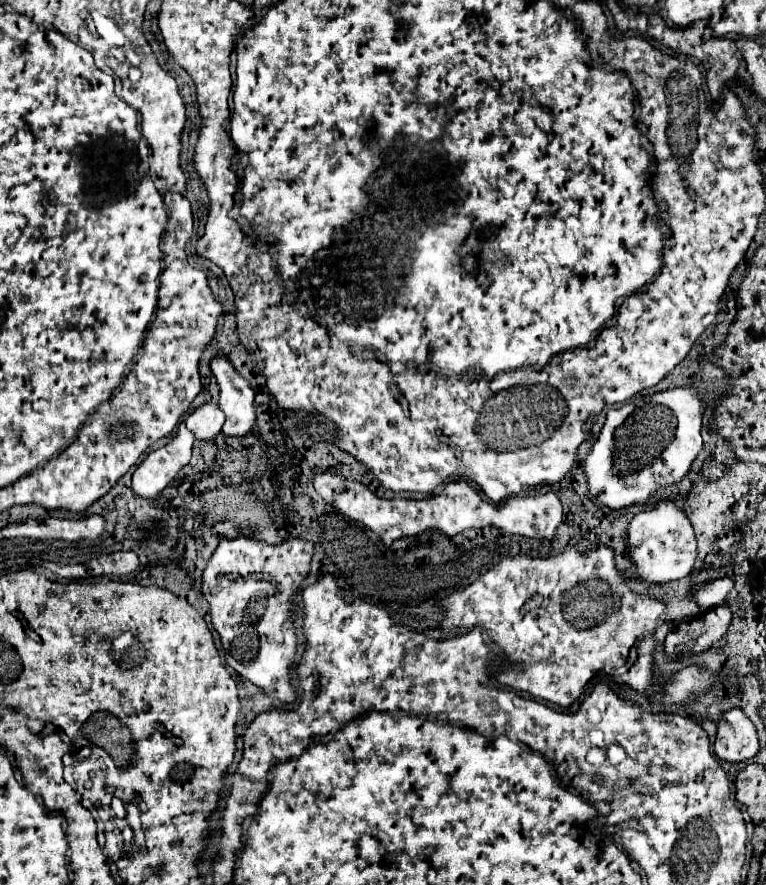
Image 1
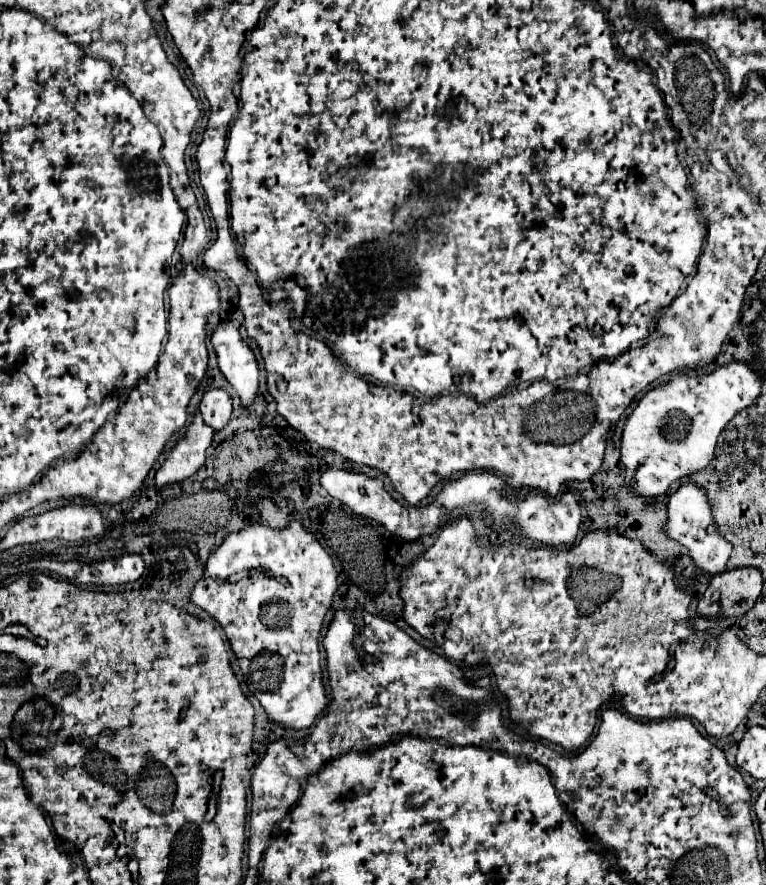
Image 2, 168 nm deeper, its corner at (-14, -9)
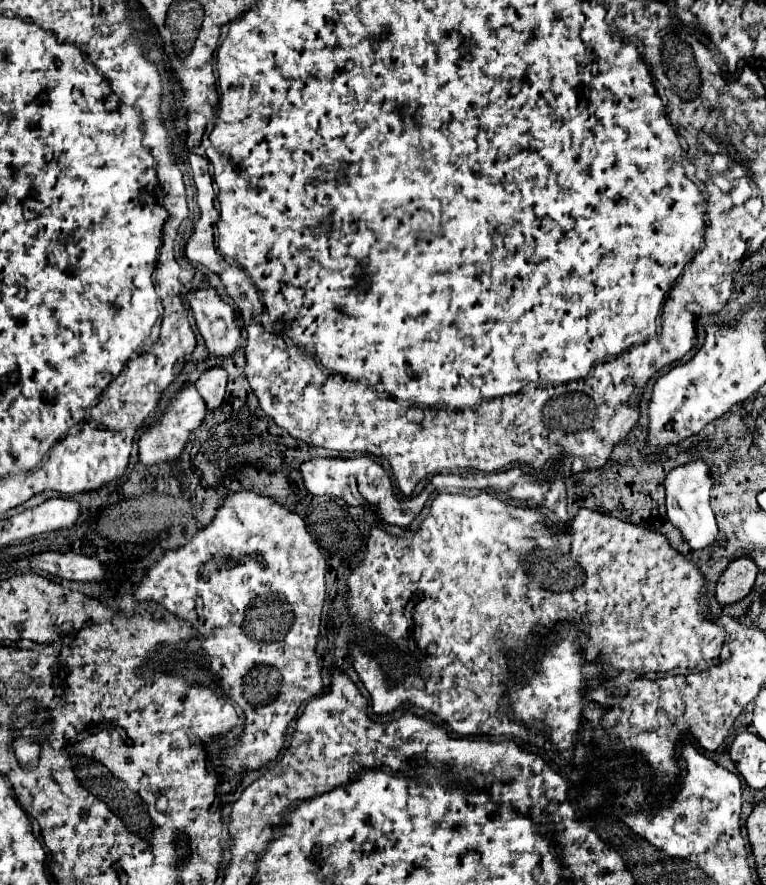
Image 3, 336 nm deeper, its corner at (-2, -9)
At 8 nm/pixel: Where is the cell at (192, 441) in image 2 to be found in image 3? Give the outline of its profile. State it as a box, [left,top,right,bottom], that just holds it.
[139,385,207,465]

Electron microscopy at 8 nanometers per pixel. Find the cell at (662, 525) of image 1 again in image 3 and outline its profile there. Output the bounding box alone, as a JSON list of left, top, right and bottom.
[665,459,717,551]

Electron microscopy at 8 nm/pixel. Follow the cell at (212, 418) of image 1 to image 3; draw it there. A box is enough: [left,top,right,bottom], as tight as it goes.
[195,365,227,411]

